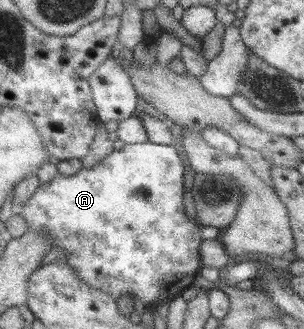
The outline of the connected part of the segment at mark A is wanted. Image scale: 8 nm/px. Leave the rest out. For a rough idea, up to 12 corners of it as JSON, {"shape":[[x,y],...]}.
{"shape":[[174,145],[113,149],[17,212],[146,308],[202,267]]}

